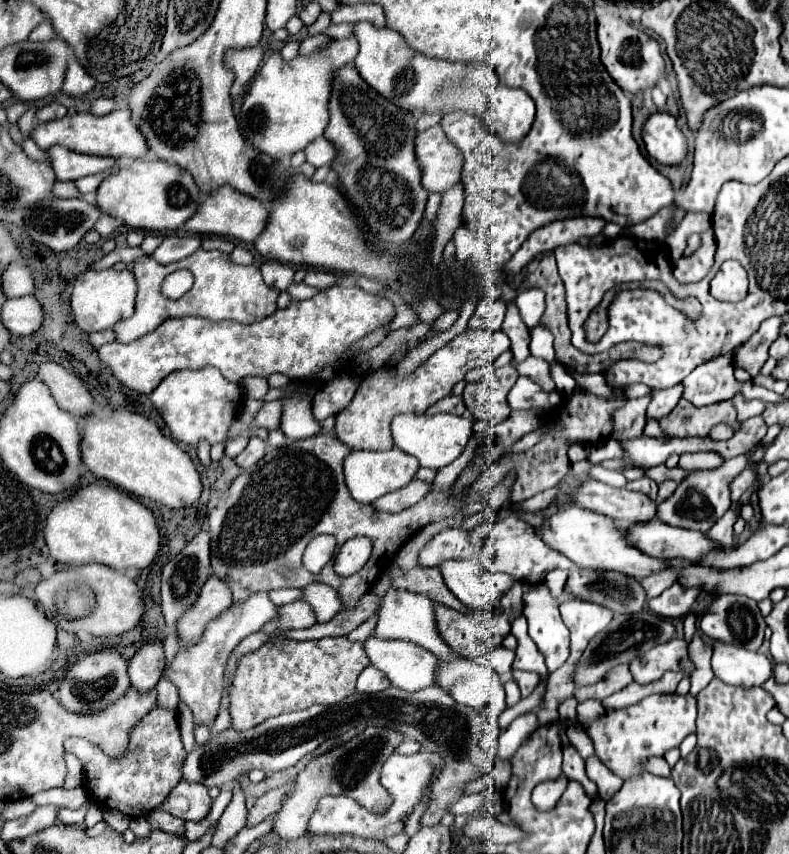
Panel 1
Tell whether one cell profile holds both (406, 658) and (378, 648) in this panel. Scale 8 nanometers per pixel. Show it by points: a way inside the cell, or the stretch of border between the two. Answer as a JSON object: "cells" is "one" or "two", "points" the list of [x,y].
{"cells":"one","points":[[393,648]]}

